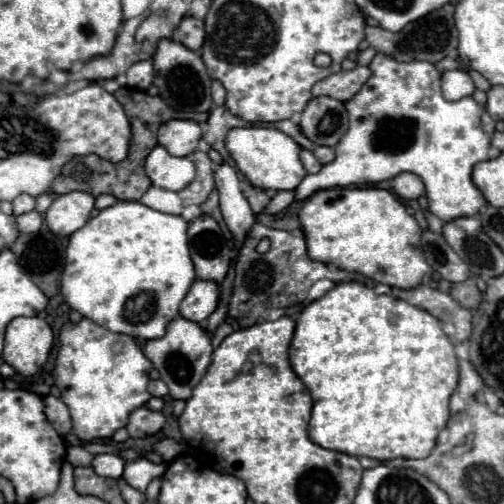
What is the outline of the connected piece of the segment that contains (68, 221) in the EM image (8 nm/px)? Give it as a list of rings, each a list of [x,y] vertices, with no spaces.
[[[68,192],[58,196],[46,210],[46,222],[58,236],[70,236],[80,230],[94,210],[94,196],[86,192]]]

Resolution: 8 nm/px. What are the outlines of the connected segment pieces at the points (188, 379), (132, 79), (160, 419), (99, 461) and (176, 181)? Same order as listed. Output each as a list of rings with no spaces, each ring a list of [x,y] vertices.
[[[174,318],[168,322],[166,334],[162,338],[148,340],[144,344],[144,354],[154,364],[154,368],[160,372],[160,380],[164,380],[168,384],[170,396],[188,400],[194,386],[200,382],[202,374],[206,372],[206,368],[210,364],[212,344],[210,344],[208,332],[204,328],[200,328],[200,324],[190,322],[186,318]]]
[[[150,60],[136,62],[126,72],[126,84],[130,88],[138,88],[138,90],[148,90],[152,84],[152,78],[154,78],[154,68],[152,68]]]
[[[142,406],[130,414],[130,422],[126,430],[132,438],[146,438],[156,434],[162,426],[164,426],[164,414]]]
[[[102,452],[96,454],[90,468],[98,474],[98,476],[106,476],[106,478],[114,478],[114,480],[122,480],[124,474],[124,460],[116,454],[110,452]]]
[[[156,146],[146,162],[144,162],[146,176],[152,180],[152,186],[166,188],[166,190],[182,190],[194,180],[194,164],[188,158],[176,158],[166,152],[166,148]]]

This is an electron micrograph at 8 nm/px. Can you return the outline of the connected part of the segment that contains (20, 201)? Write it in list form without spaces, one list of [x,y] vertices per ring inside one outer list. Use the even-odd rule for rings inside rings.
[[[20,194],[18,198],[14,198],[12,206],[14,206],[14,214],[20,216],[20,214],[26,214],[26,212],[32,212],[34,210],[36,198],[30,196],[30,194]]]

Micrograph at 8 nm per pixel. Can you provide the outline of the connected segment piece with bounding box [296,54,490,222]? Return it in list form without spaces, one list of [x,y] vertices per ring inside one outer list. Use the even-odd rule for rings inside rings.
[[[376,54],[370,62],[372,76],[362,86],[362,90],[348,100],[344,106],[350,116],[350,128],[346,136],[338,142],[336,160],[322,166],[320,172],[308,174],[300,186],[296,188],[296,200],[306,200],[310,194],[322,188],[344,188],[350,184],[366,184],[366,182],[382,182],[390,180],[400,172],[418,174],[426,186],[428,210],[438,216],[442,222],[450,222],[460,216],[476,216],[484,208],[486,200],[482,192],[472,182],[472,168],[478,162],[488,160],[490,136],[480,128],[482,106],[476,104],[470,96],[458,102],[448,102],[440,90],[440,72],[430,62],[396,62],[384,54]]]

